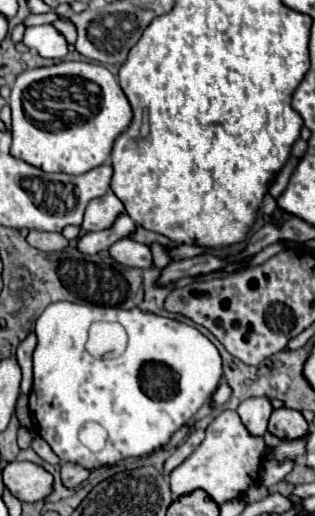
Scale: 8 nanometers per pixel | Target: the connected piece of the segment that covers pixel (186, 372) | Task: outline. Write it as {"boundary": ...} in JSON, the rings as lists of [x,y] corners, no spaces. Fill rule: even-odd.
{"boundary":[[[54,302],[36,320],[36,336],[38,346],[34,350],[34,386],[30,392],[34,428],[62,462],[74,462],[88,470],[96,470],[104,464],[116,464],[126,458],[142,458],[164,448],[172,434],[206,404],[222,376],[222,358],[216,346],[202,332],[198,332],[194,326],[148,314],[138,308],[122,310],[92,304]],[[98,320],[114,320],[124,326],[128,334],[128,346],[120,356],[102,360],[86,352],[84,344],[88,340],[88,328]],[[86,422],[98,422],[108,432],[106,446],[100,452],[90,452],[78,440],[78,432]]]}

